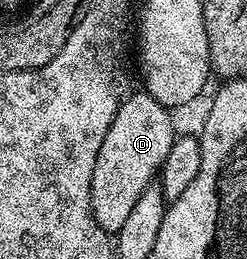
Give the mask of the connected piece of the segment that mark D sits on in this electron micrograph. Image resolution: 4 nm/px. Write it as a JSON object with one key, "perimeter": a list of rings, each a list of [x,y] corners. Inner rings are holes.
{"perimeter":[[[133,92],[125,98],[118,112],[114,112],[114,120],[110,120],[110,128],[106,128],[102,148],[98,148],[98,160],[94,160],[94,176],[90,176],[90,208],[94,212],[94,220],[98,220],[100,227],[110,236],[120,231],[138,196],[142,196],[146,187],[153,185],[160,166],[166,160],[166,152],[170,152],[172,141],[178,136],[177,131],[172,131],[172,118],[168,114],[171,114],[169,107],[158,104],[154,96],[147,92]]]}

